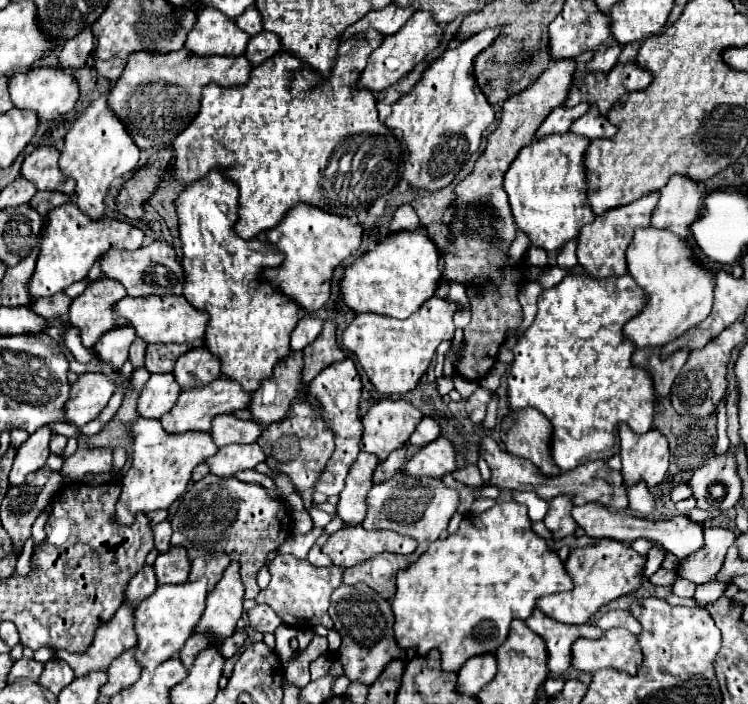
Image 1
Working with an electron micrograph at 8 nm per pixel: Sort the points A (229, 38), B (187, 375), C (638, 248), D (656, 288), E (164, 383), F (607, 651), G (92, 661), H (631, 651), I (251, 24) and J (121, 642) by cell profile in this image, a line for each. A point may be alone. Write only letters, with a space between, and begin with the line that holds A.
A
B
C D
E
F H
G J
I

